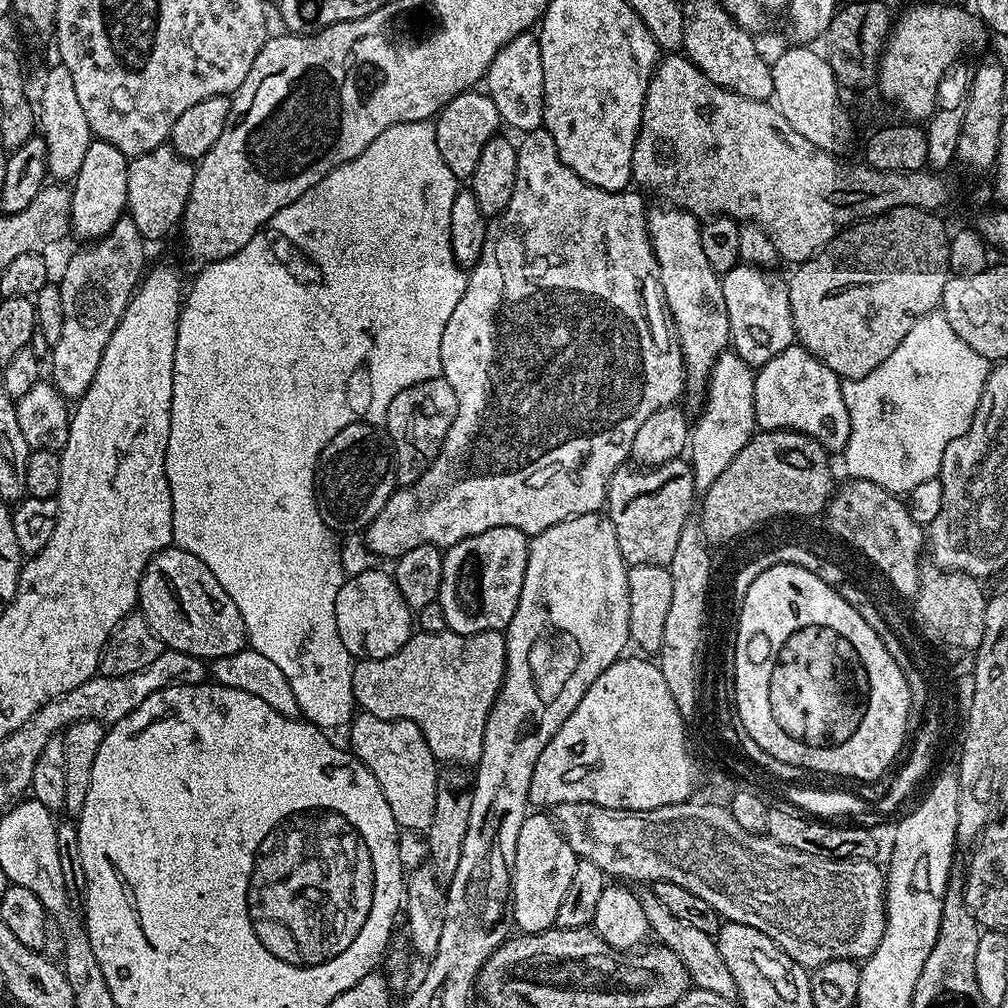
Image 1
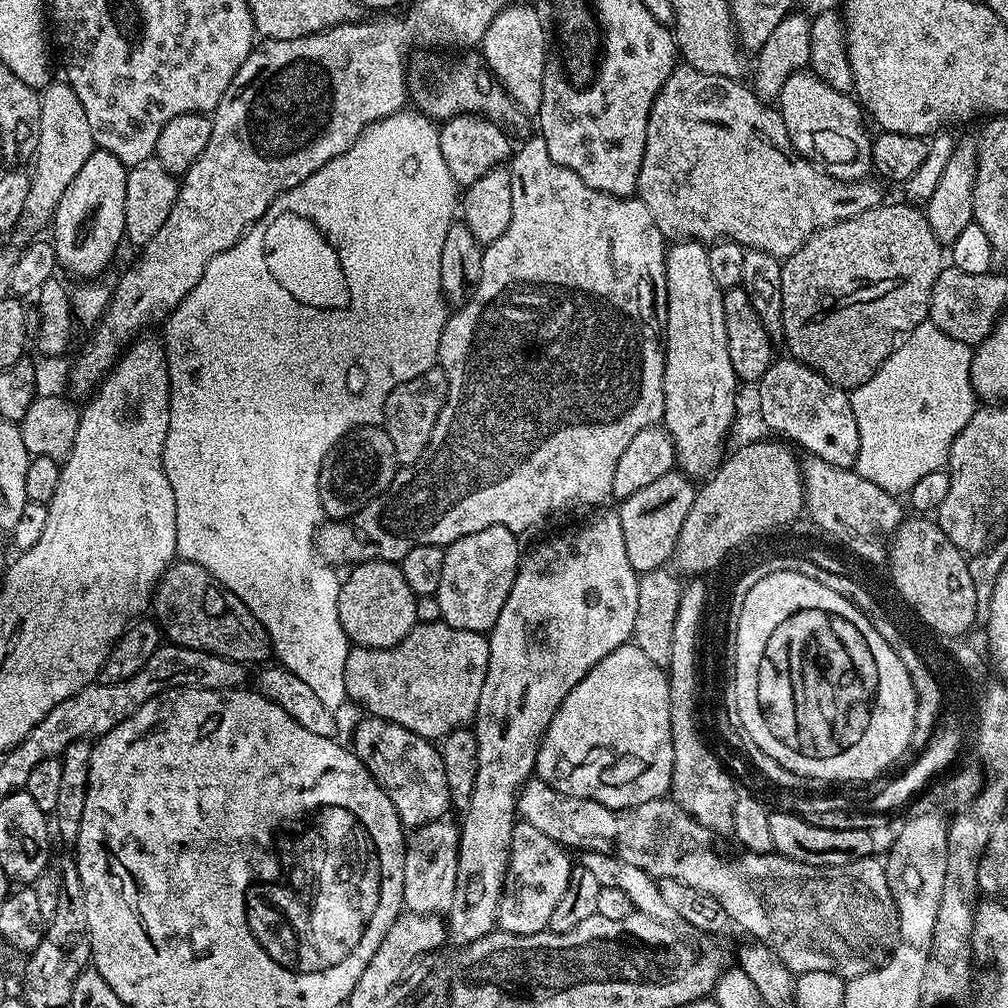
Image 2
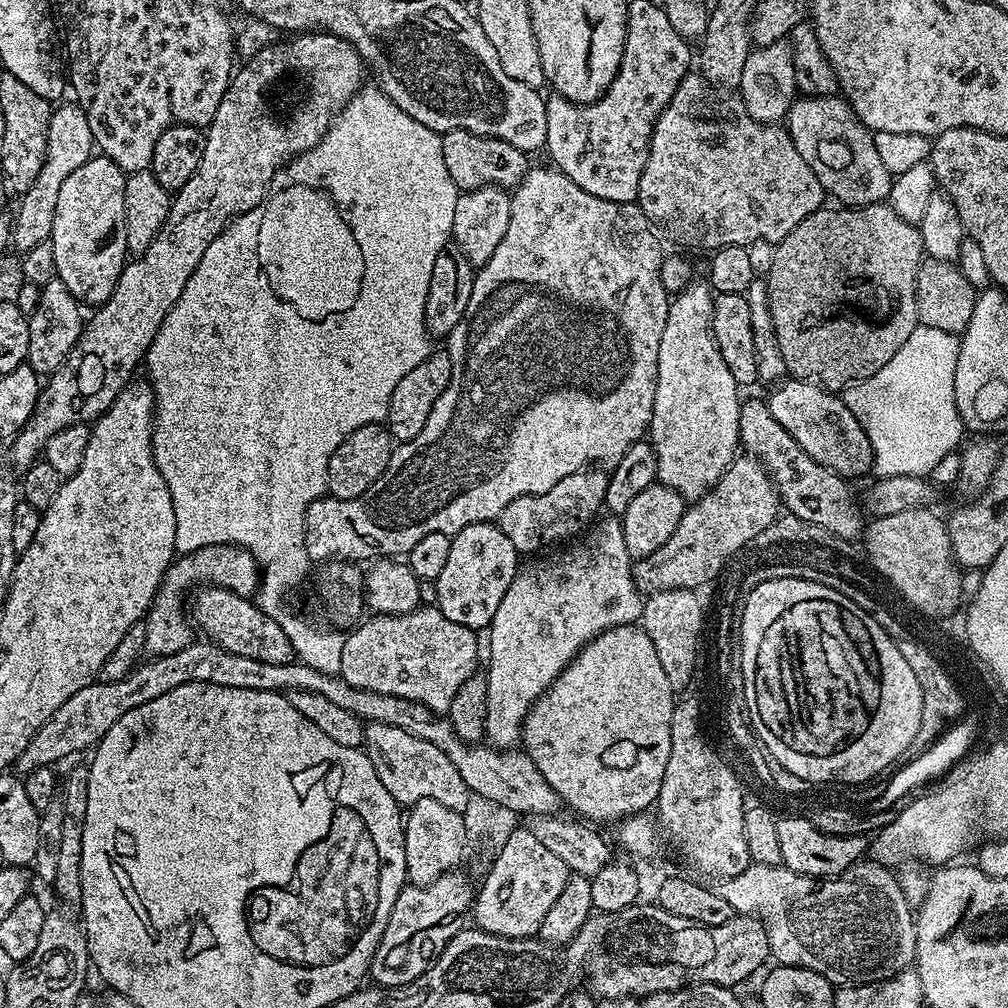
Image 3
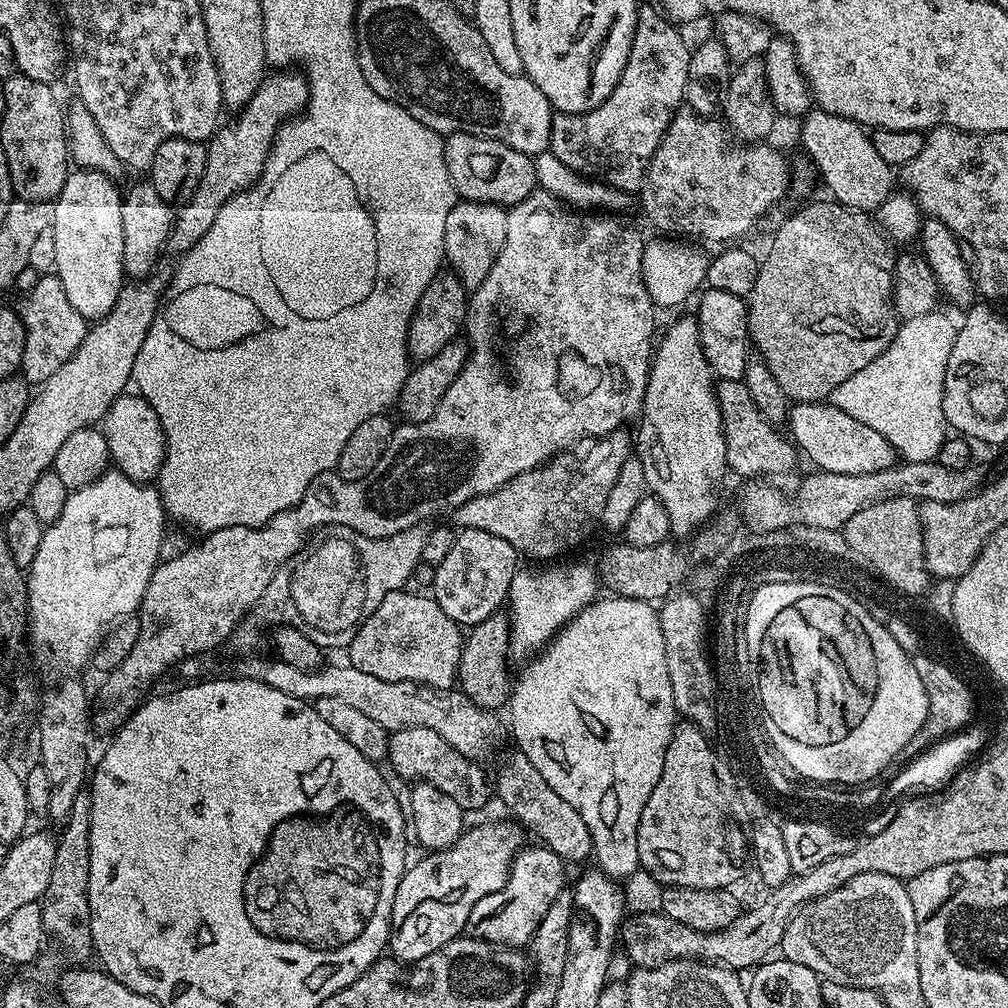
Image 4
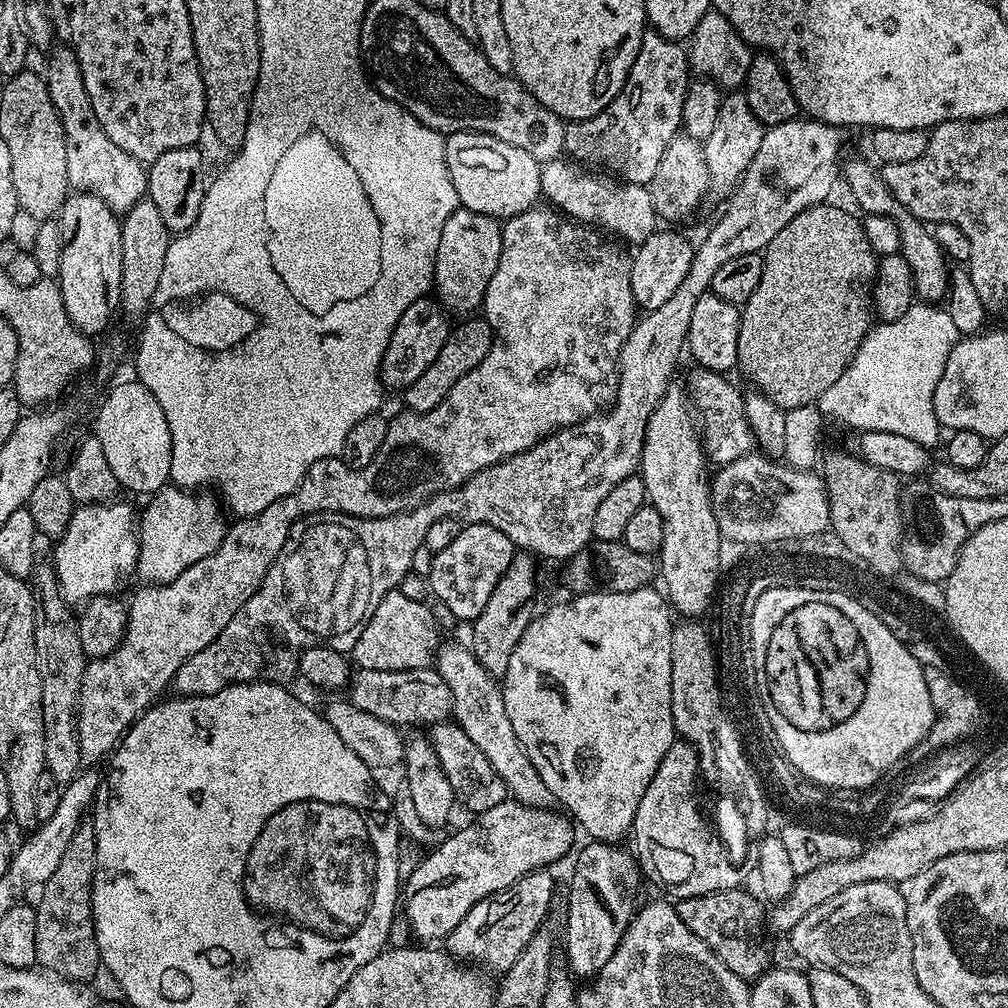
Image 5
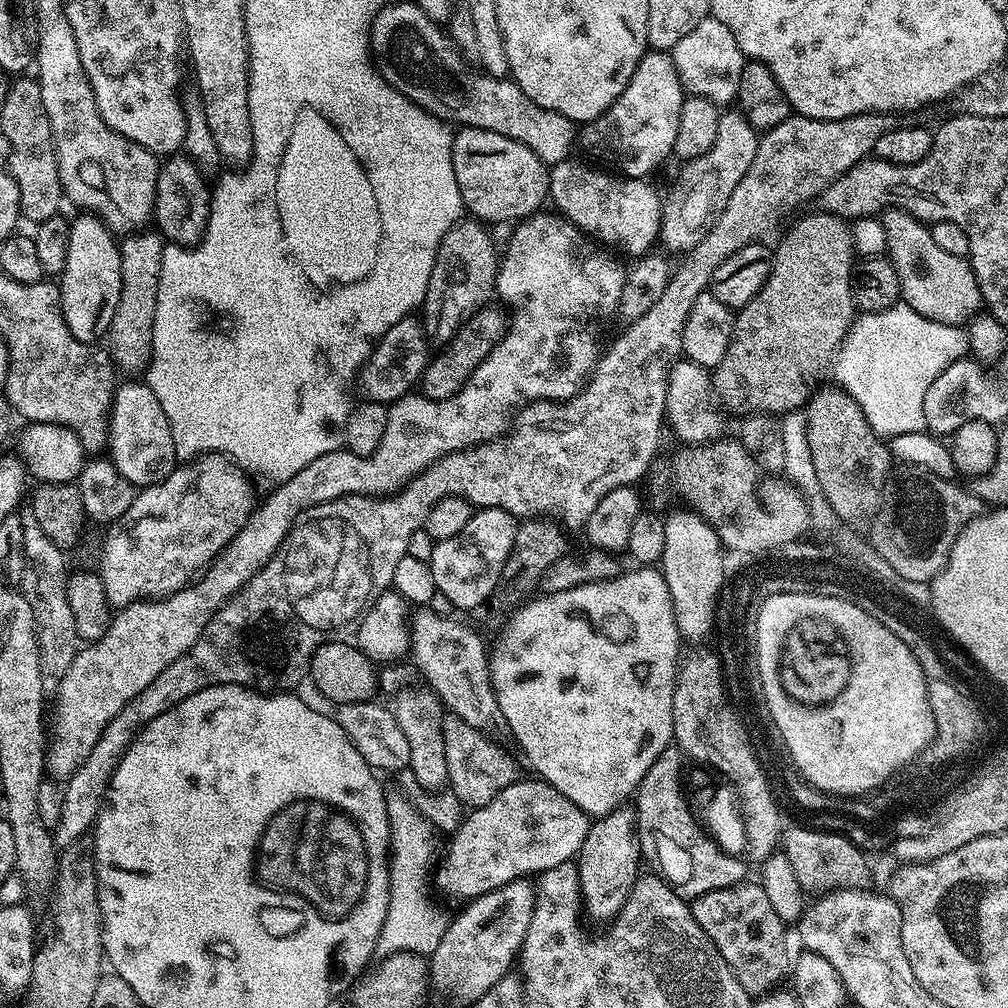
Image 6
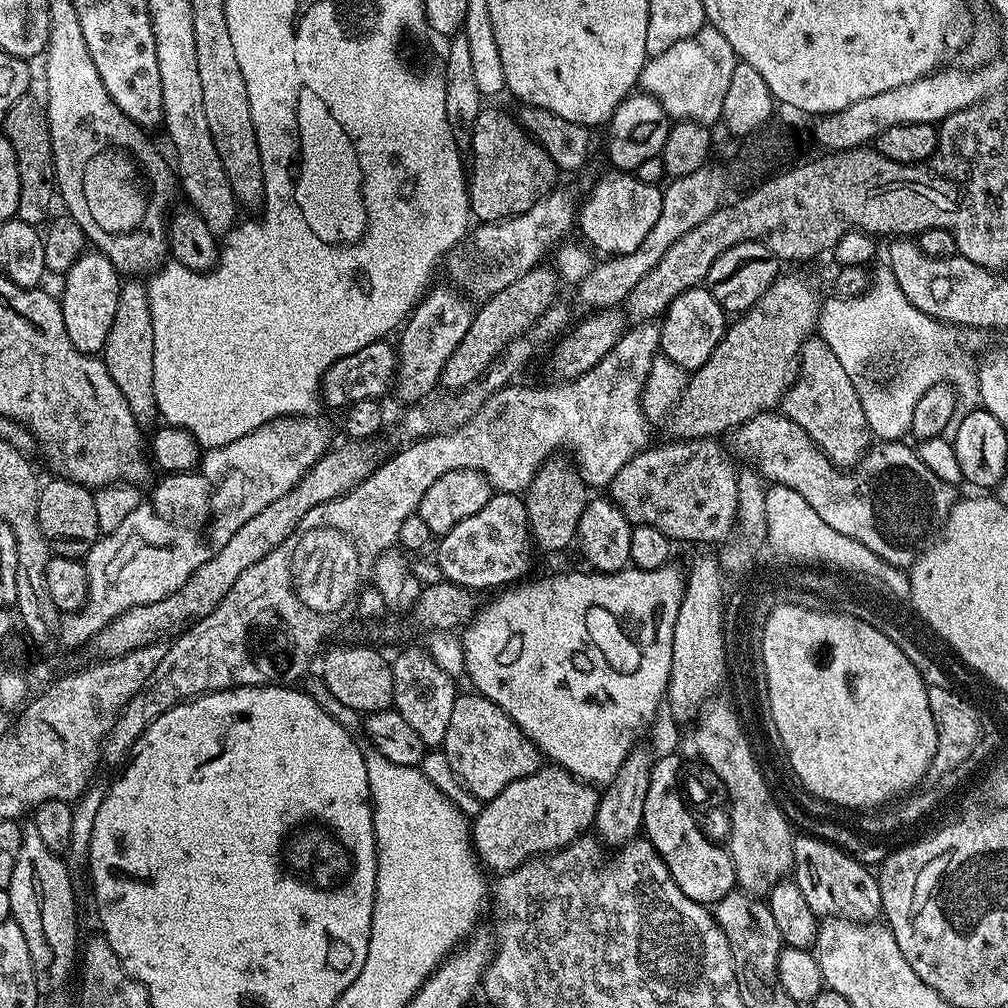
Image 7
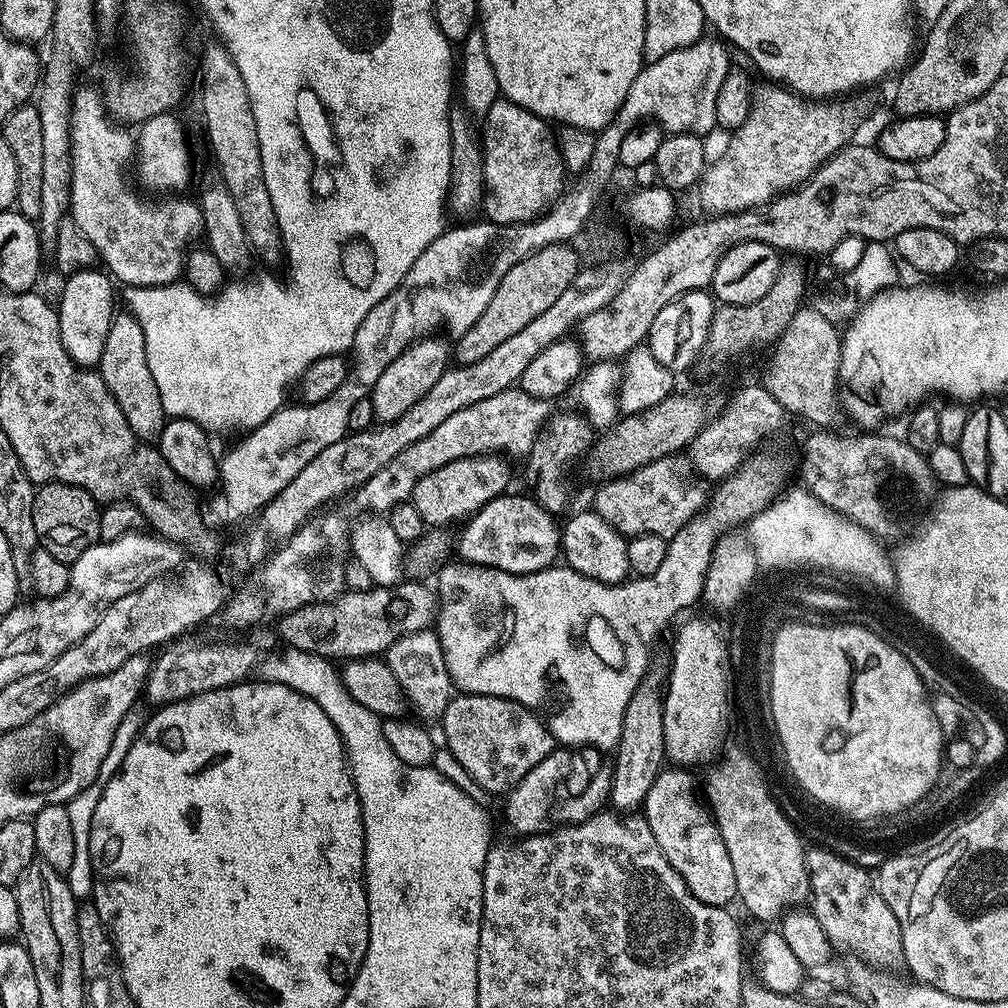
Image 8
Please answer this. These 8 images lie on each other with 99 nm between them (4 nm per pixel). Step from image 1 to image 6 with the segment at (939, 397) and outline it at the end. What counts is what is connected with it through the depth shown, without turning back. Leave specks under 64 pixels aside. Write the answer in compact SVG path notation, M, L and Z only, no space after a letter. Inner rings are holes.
M903 302L881 312L865 312L853 319L834 357L835 383L848 392L854 402L858 402L862 414L866 414L866 422L870 422L877 436L891 438L898 434L925 431L922 402L926 398L926 390L930 390L930 382L934 382L946 366L969 355L967 331L957 331L960 332L957 336L944 336L944 332L945 324L918 314Z

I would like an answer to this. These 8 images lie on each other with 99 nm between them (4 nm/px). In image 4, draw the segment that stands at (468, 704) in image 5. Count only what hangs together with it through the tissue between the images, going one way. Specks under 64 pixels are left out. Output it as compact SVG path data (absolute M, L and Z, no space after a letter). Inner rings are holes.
M519 750L513 751L513 756L509 758L508 765L506 765L505 768L497 774L496 780L494 776L494 792L495 795L496 792L498 795L500 795L501 802L504 803L505 806L517 816L513 817L515 817L515 819L519 821L521 825L529 826L528 824L533 824L533 826L540 831L540 836L542 839L544 839L541 840L543 847L550 849L554 854L558 854L561 860L565 862L571 862L571 860L584 860L587 858L587 856L589 858L593 855L594 849L592 847L592 839L590 838L590 830L586 830L586 822L582 822L582 818L578 814L578 810L574 810L574 806L570 806L570 802L562 802L562 798L558 798L558 794L554 794L554 790L550 790L550 786L542 778L542 774L538 774L538 770L534 770L532 763L530 763L530 761L528 761L528 759L519 752Z

